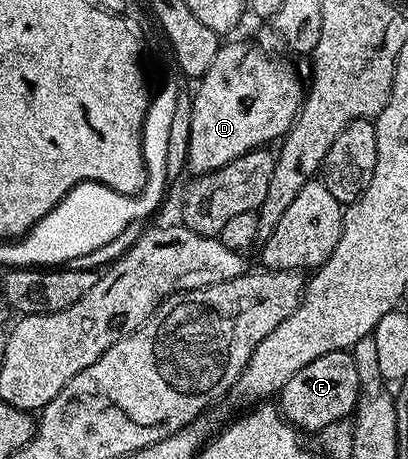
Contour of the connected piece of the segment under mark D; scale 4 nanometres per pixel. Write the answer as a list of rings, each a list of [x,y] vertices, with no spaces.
[[[233,41],[230,45],[222,44],[218,48],[215,59],[211,63],[211,67],[207,67],[207,71],[196,82],[197,90],[193,93],[193,110],[189,113],[189,146],[185,149],[185,161],[189,164],[190,174],[200,175],[202,173],[210,173],[219,167],[223,167],[227,163],[231,163],[235,159],[239,159],[244,153],[250,153],[252,149],[260,149],[268,146],[268,141],[276,142],[278,139],[284,138],[293,126],[293,120],[297,118],[297,112],[301,109],[303,100],[303,81],[293,74],[293,69],[289,65],[284,65],[281,61],[276,61],[273,57],[268,57],[261,49],[256,49],[253,45],[248,45],[245,41]]]

